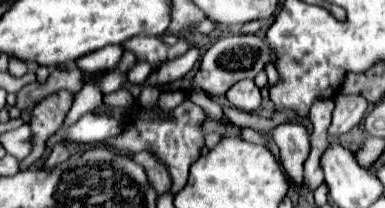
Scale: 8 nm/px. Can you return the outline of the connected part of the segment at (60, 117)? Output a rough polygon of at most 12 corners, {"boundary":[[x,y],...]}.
{"boundary":[[58,90],[56,98],[34,106],[30,130],[34,148],[22,170],[42,158],[46,138],[64,124],[74,94]]}

